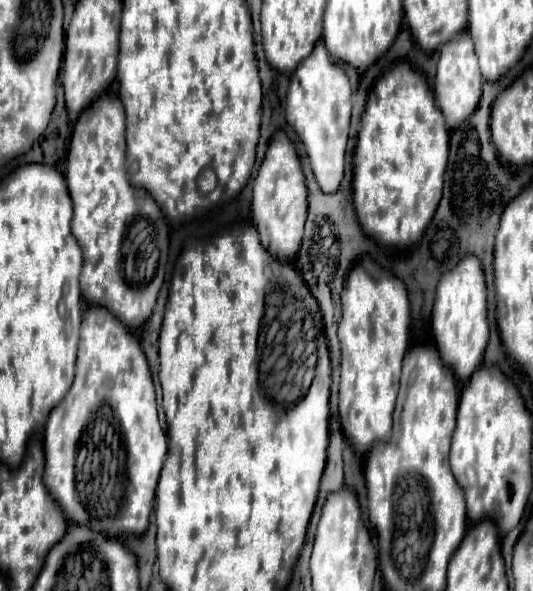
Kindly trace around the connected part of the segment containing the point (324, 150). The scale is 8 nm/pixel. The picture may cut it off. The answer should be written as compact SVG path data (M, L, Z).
M317 41L311 55L299 63L291 77L285 117L303 141L315 179L323 191L335 191L343 179L345 145L351 119L351 87L345 69L335 63L323 41Z

